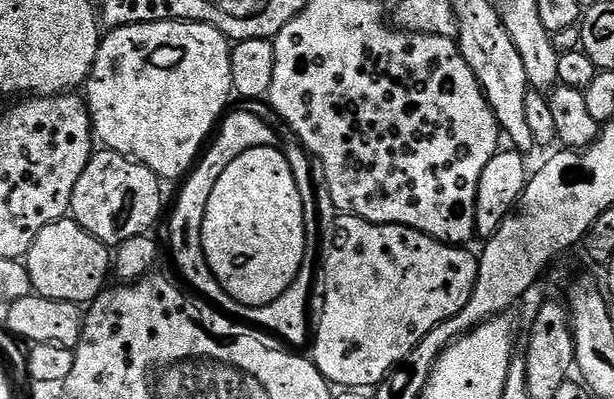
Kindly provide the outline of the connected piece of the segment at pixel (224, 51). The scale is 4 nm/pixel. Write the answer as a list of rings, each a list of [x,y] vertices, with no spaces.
[[[144,22],[110,29],[101,39],[95,64],[83,87],[96,141],[104,149],[141,162],[162,180],[184,179],[226,113],[229,97],[234,97],[232,55],[230,39],[206,22]]]

